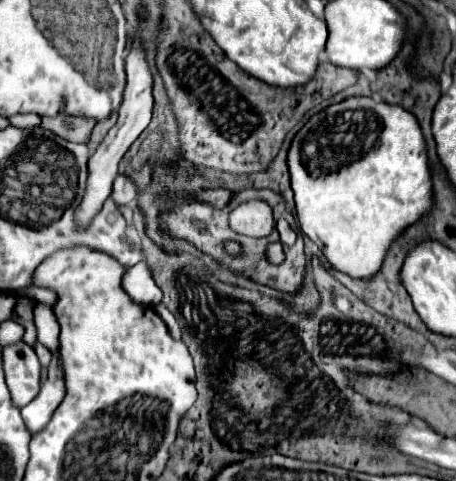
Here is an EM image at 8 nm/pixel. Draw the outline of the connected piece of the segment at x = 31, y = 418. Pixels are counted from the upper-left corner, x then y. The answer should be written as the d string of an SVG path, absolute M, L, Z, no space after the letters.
M56 350L48 366L48 378L42 384L40 394L34 398L34 402L22 408L22 418L30 434L40 432L46 426L46 422L50 422L56 406L64 400L64 370L60 360L60 350Z

